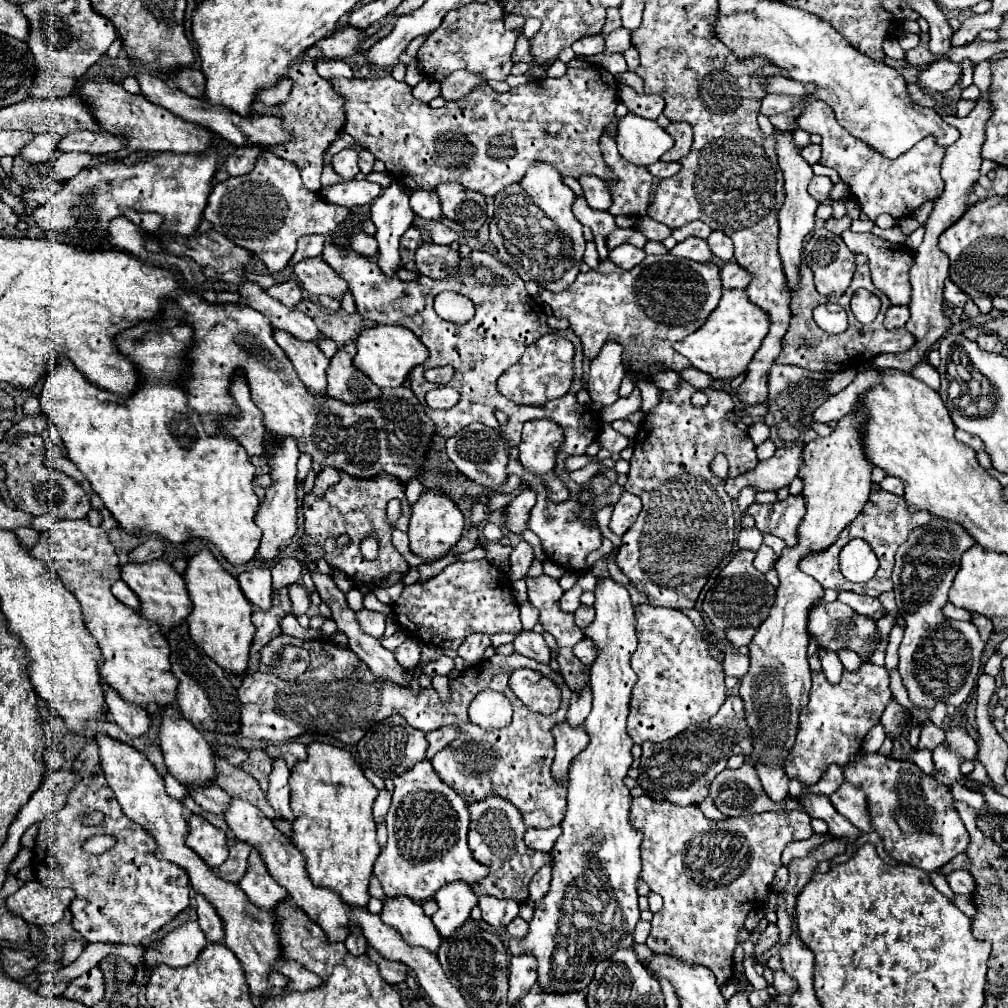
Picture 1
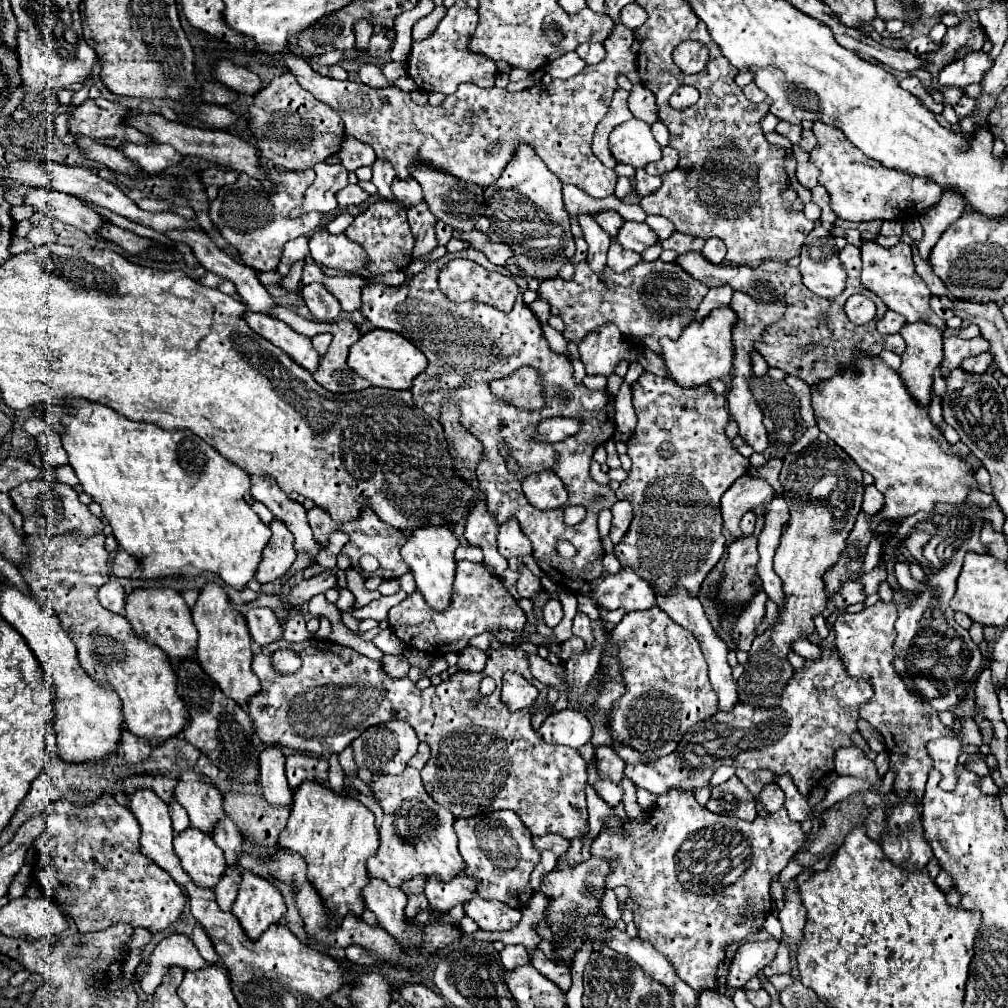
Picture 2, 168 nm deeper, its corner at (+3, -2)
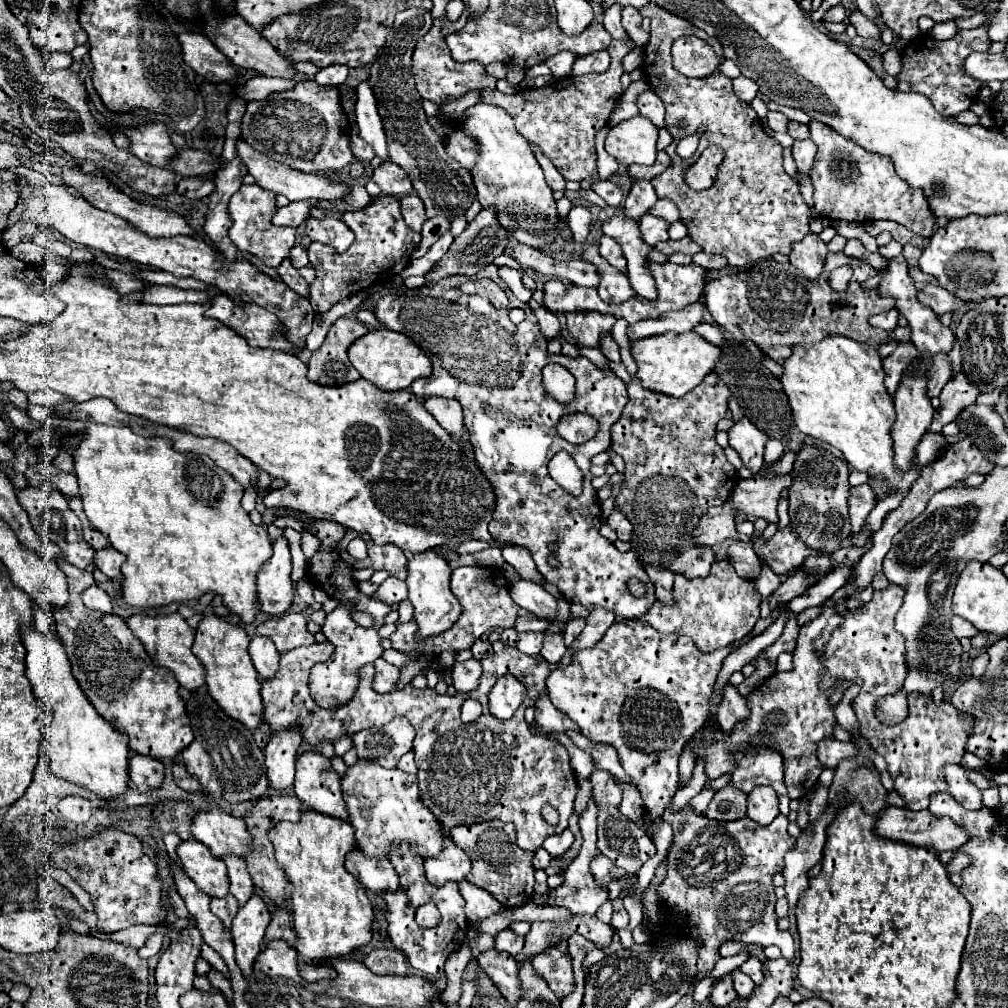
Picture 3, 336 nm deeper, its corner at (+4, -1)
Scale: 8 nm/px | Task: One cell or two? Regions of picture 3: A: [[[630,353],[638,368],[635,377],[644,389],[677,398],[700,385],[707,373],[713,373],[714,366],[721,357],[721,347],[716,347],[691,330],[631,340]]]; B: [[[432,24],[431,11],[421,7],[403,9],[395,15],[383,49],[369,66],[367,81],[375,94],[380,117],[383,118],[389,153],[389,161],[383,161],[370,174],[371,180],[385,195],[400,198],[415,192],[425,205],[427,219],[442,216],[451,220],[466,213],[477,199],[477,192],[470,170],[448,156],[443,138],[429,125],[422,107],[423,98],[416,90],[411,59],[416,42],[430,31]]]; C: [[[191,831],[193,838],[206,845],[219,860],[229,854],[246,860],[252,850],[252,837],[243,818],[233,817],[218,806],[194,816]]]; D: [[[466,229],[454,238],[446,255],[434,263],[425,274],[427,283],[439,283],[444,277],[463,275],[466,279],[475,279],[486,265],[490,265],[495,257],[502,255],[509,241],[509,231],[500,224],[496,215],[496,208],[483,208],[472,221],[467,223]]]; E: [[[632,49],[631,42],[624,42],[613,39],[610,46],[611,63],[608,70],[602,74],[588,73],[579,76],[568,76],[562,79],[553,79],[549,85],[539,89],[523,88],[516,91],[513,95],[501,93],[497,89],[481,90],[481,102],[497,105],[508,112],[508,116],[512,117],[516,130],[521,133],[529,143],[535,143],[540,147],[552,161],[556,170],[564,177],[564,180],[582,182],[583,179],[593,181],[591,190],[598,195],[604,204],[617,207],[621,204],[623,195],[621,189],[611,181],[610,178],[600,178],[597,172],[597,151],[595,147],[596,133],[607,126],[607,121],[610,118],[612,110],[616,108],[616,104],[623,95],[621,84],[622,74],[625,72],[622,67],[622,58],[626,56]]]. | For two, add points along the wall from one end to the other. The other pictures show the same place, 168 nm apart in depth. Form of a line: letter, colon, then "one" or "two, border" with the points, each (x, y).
A: one
B: two, border (389, 160), (395, 162), (400, 167), (414, 191)
C: one
D: one
E: one

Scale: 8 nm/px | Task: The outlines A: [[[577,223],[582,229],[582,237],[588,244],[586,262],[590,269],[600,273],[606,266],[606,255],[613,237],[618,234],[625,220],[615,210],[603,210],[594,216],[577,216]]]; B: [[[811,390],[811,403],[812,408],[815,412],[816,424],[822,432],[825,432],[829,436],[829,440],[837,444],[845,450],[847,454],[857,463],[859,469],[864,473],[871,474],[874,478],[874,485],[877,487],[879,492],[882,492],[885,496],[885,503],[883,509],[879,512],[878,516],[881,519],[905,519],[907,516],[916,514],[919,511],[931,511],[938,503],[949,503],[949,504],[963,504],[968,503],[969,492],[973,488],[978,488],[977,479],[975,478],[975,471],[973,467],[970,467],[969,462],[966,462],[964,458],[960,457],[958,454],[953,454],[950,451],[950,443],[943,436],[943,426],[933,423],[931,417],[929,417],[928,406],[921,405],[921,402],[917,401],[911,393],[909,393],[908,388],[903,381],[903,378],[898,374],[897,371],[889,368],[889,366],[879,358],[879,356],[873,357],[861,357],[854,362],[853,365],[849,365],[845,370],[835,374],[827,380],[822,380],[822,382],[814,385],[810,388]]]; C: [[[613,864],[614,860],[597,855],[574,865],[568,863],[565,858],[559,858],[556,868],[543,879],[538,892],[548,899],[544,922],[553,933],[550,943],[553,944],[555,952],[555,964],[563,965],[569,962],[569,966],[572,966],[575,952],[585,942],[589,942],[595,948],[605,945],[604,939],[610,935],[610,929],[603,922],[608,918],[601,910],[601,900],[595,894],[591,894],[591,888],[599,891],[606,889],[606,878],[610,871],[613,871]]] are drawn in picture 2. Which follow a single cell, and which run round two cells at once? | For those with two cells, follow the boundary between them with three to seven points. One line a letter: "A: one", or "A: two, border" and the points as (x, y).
A: two, border (594, 216), (594, 220), (612, 238)
B: one
C: one

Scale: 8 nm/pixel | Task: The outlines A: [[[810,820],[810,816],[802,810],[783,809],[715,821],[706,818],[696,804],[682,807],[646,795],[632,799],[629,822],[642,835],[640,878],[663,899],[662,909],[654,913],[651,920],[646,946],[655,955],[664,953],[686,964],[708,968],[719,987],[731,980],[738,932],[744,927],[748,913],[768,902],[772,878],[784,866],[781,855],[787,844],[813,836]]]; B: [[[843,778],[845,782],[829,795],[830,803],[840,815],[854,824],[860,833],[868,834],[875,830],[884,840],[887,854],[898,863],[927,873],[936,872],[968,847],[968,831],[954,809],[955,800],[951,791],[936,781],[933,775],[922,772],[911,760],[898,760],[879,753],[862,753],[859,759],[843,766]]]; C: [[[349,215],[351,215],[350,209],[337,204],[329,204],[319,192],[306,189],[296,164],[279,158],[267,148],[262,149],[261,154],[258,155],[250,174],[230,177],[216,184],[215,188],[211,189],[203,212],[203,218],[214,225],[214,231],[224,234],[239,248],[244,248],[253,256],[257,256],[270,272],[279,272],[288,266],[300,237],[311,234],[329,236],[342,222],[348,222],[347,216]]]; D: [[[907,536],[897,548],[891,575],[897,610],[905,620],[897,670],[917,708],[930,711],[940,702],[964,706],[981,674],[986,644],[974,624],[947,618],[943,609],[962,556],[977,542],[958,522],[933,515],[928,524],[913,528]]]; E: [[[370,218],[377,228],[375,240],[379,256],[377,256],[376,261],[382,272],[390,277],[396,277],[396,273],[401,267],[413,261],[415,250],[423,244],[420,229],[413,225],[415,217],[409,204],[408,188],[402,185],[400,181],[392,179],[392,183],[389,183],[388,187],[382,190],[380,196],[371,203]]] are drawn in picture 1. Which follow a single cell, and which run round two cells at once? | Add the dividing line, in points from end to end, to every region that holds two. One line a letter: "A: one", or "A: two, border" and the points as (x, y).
A: one
B: two, border (845, 781), (849, 781), (865, 794), (867, 810), (873, 829)
C: one
D: one
E: two, border (412, 225), (403, 233), (398, 243), (398, 256), (401, 266)

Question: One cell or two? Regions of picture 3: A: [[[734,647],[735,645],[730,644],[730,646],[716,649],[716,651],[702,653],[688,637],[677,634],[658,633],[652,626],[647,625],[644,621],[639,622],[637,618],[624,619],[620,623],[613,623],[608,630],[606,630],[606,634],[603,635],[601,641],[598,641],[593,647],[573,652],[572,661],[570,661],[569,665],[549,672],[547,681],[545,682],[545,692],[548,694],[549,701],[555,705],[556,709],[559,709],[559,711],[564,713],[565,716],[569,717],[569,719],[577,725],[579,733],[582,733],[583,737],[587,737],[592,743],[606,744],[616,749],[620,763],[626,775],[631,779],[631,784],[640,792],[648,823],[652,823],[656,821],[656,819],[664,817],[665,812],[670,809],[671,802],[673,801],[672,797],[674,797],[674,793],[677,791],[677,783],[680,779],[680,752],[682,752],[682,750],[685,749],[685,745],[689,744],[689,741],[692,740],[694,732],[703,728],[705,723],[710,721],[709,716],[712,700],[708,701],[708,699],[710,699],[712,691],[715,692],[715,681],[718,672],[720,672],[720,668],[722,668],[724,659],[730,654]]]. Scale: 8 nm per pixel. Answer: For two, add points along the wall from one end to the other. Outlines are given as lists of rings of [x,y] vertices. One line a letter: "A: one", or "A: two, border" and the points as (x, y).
A: one

